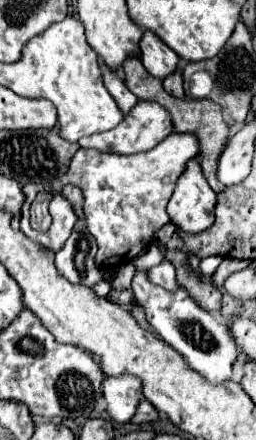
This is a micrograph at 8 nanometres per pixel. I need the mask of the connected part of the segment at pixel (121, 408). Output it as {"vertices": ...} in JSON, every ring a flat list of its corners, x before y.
{"vertices":[[133,375,105,377,103,397,107,401,107,413,117,423,129,423,137,411,139,401,143,399,141,379]]}

